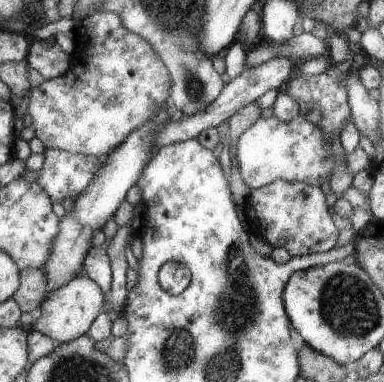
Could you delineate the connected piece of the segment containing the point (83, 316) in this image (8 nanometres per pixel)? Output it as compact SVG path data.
M78 276L64 288L58 288L58 292L54 290L50 296L45 297L46 300L39 307L40 315L29 330L42 332L44 336L58 342L74 342L87 335L96 316L104 311L106 297L107 294L95 281Z

